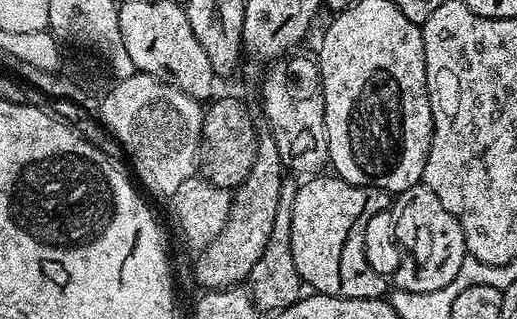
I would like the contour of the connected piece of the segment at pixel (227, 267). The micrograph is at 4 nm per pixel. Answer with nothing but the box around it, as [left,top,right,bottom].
[194,129,284,289]

